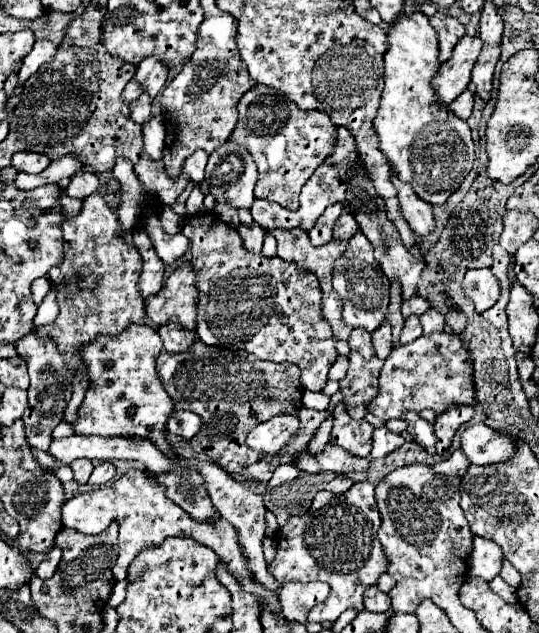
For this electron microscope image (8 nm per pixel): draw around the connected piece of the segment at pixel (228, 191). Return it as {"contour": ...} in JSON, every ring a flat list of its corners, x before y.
{"contour":[[227,140,223,146,219,146,215,152,211,152,209,164,205,170,205,182,219,204,227,202,235,208,251,208,251,204,255,200,253,188,257,182,257,168,255,168,255,162,251,160,247,148,239,148,239,144,233,144,231,140]]}

